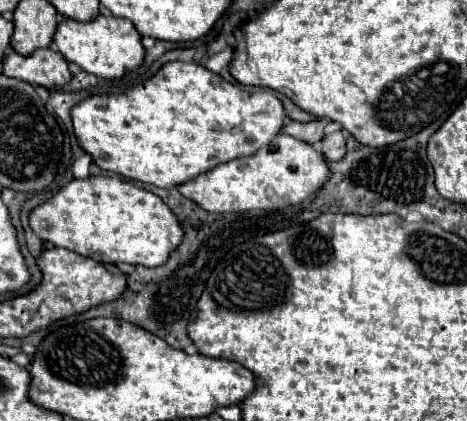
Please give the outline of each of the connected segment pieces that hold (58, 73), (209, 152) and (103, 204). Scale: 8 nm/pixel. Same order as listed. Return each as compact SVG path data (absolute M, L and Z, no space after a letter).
M45 48L31 56L21 56L11 50L11 56L5 56L3 66L9 78L17 78L33 86L43 86L47 90L63 88L73 78L69 62L61 58L55 48Z
M169 62L169 64L165 64L153 78L149 78L147 82L131 88L125 94L119 94L119 96L91 96L91 98L79 102L71 110L71 118L73 118L73 128L75 128L77 138L81 140L83 150L93 156L93 162L101 170L109 170L109 172L121 174L125 178L139 180L143 184L153 184L153 186L159 186L159 188L177 188L179 184L185 184L187 180L193 180L195 176L199 176L203 172L209 172L211 168L215 168L219 164L231 162L231 160L241 158L241 156L251 156L253 152L257 152L259 148L269 144L275 136L279 136L283 132L283 126L291 122L291 118L285 112L285 106L281 104L281 100L277 96L273 96L269 92L245 92L239 86L223 80L219 74L207 70L205 66L201 66L201 64L187 64L187 62Z
M91 176L69 182L53 198L31 212L29 224L46 248L67 248L81 256L109 264L127 262L135 266L163 266L167 256L179 248L179 240L183 240L183 226L179 224L179 218L171 212L171 208L167 208L167 204L163 204L163 200L159 200L159 196L117 176Z

